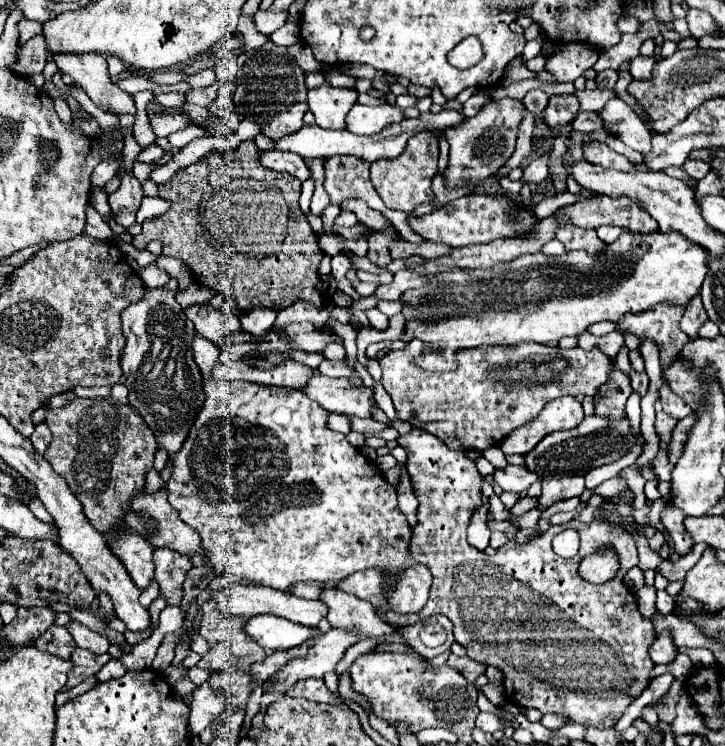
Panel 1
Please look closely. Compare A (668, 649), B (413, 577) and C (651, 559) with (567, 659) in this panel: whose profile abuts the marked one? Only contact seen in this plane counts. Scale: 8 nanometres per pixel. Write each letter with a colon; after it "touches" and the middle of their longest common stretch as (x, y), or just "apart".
A: touches (648, 652)
B: touches (394, 582)
C: touches (637, 551)

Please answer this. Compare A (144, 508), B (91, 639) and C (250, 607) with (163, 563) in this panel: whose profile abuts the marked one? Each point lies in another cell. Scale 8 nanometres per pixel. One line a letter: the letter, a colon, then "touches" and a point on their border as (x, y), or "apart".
A: touches (174, 550)
B: apart
C: apart

